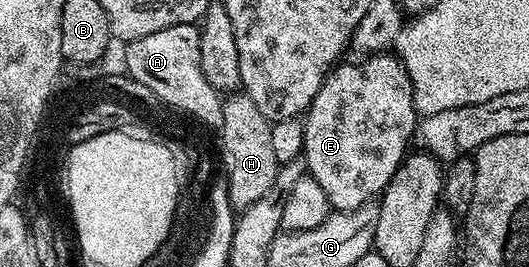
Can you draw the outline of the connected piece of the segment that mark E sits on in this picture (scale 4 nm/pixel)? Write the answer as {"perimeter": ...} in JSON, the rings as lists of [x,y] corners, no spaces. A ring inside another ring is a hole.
{"perimeter":[[[383,52],[354,61],[358,62],[343,61],[331,69],[304,115],[306,131],[302,152],[306,168],[309,177],[314,178],[320,188],[324,188],[324,196],[328,196],[335,211],[355,210],[381,195],[406,157],[406,145],[410,138],[412,142],[415,137],[420,121],[418,109],[414,106],[414,85],[401,58],[393,53]]]}

